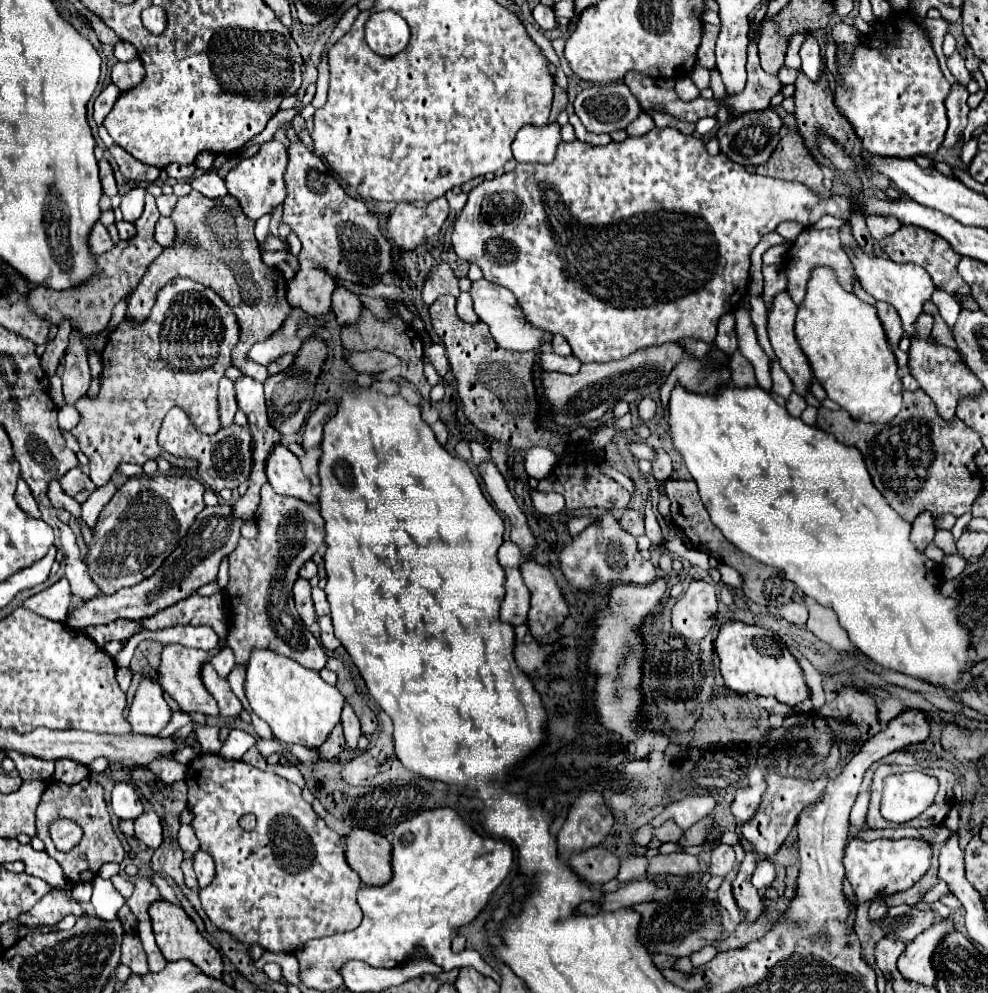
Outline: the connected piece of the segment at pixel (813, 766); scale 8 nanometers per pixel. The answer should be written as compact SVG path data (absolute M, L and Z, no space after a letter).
M828 749L826 753L822 751L818 755L794 755L794 759L772 761L770 771L766 775L768 789L766 789L766 793L764 793L764 797L760 801L760 809L756 811L756 817L752 817L752 821L746 821L742 825L742 837L754 849L746 851L744 861L740 863L738 875L736 875L734 883L732 883L732 891L734 891L736 903L744 911L744 917L746 917L748 923L756 921L760 917L760 913L764 911L764 907L766 907L764 901L762 901L762 897L758 895L758 889L750 883L750 877L752 877L752 871L756 867L756 861L758 859L770 859L770 857L774 857L774 853L780 849L780 845L786 841L790 829L794 827L798 813L804 807L816 803L822 797L828 781L832 777L836 777L844 769L844 765L842 765L842 763L846 763L844 759L846 757L840 755L838 751Z

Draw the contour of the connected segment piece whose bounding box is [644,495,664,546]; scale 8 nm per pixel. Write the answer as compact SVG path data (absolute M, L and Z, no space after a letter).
M648 496L647 504L645 506L644 514L645 514L645 534L651 541L651 543L655 546L660 546L663 544L664 538L661 533L660 526L658 524L656 515L651 510L651 496Z

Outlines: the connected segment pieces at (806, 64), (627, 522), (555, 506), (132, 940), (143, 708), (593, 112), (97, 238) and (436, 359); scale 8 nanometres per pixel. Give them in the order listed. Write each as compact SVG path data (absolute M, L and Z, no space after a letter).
M808 35L808 39L804 41L802 49L800 49L800 57L802 57L802 71L808 79L812 81L820 81L822 77L822 55L820 55L820 45L816 43L816 39L812 35Z
M628 509L624 511L622 519L620 519L620 525L628 531L628 533L634 533L636 537L644 535L644 515L636 509Z
M532 491L532 503L538 513L560 513L564 509L564 497L560 493L540 493Z
M130 931L130 933L124 935L124 941L122 941L122 963L128 965L138 975L148 973L146 953L144 953L144 949L140 945L140 937L136 937L136 931Z
M144 679L138 685L136 697L132 701L128 723L132 727L132 733L158 735L170 721L170 713L172 709L162 697L162 687L152 679Z
M624 83L594 85L584 89L574 101L576 115L592 133L626 129L640 113L638 99Z
M98 221L90 233L90 249L94 255L102 255L106 251L110 251L114 247L112 239L110 239L110 233L108 229Z
M432 343L426 349L426 357L430 359L430 363L438 371L438 375L444 377L448 373L448 359L446 359L446 351L444 351L444 345L442 343Z

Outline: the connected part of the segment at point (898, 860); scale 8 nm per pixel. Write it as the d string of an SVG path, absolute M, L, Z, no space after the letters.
M850 839L846 853L844 853L844 867L846 879L854 887L858 901L872 901L880 891L888 895L896 891L904 891L912 887L930 867L930 843L920 839L876 839L876 841L860 841Z

